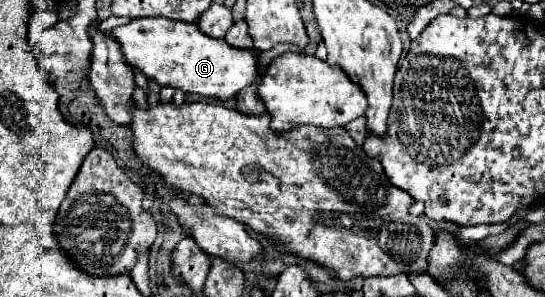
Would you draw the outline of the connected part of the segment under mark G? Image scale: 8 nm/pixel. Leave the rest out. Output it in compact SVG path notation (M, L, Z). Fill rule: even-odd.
M151 16L131 20L109 32L121 46L125 62L145 74L147 80L155 80L159 86L183 90L185 94L197 94L203 98L229 100L241 88L253 84L259 76L257 52L239 52L225 40L205 36L195 24L175 22L165 16Z

